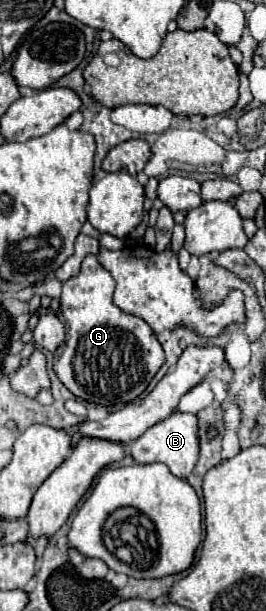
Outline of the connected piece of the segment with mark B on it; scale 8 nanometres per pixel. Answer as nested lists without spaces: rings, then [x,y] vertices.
[[[180,411],[172,413],[164,421],[156,423],[142,437],[138,437],[134,443],[130,443],[130,455],[134,457],[136,463],[164,463],[180,479],[186,479],[192,473],[192,469],[198,461],[198,453],[200,453],[198,419],[192,413],[180,413]]]

